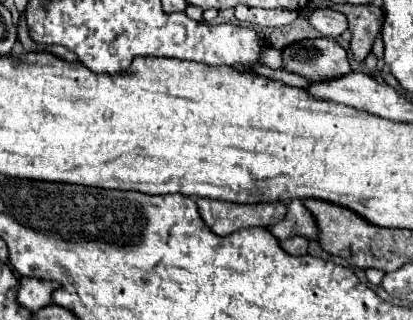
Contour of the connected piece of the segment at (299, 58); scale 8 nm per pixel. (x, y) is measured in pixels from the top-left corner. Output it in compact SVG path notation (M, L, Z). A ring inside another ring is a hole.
M328 37L296 41L282 49L282 69L306 79L332 79L348 75L350 63L346 51Z

